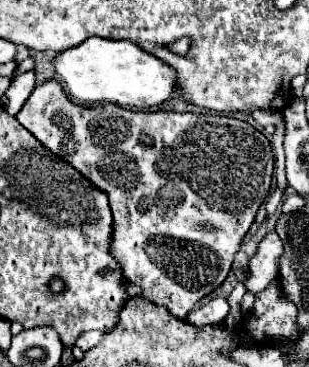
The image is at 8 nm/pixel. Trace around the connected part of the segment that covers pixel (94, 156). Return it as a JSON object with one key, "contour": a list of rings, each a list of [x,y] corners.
{"contour":[[[55,80],[43,82],[33,90],[29,100],[23,104],[21,112],[17,114],[17,120],[53,154],[65,158],[73,168],[77,168],[81,174],[85,174],[93,184],[97,184],[103,192],[109,194],[109,204],[113,212],[113,256],[117,256],[117,262],[121,264],[123,276],[137,284],[141,288],[141,296],[153,304],[165,306],[175,318],[185,320],[189,310],[207,294],[211,294],[217,286],[223,284],[227,278],[233,258],[239,250],[239,244],[243,236],[247,234],[249,226],[255,220],[255,214],[259,206],[265,202],[271,190],[271,178],[273,178],[273,168],[275,168],[275,158],[271,154],[271,144],[269,138],[263,136],[259,130],[255,130],[251,124],[229,118],[229,116],[209,116],[209,114],[177,114],[177,112],[135,112],[135,110],[125,110],[115,104],[101,104],[97,108],[85,108],[69,102],[65,92]]]}

